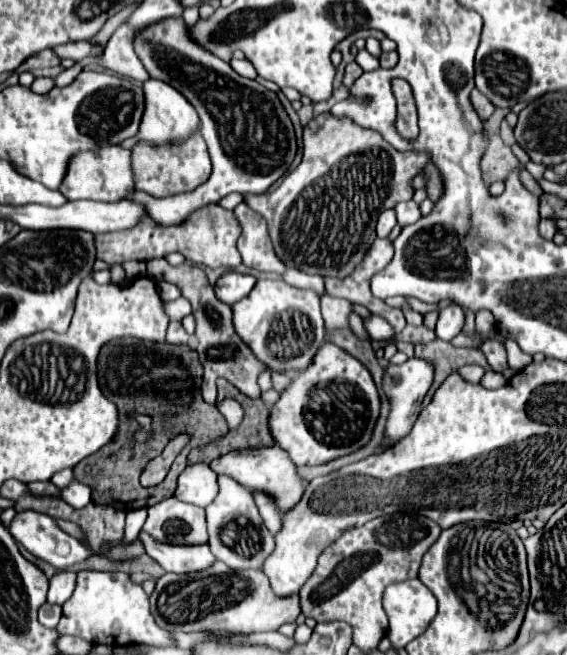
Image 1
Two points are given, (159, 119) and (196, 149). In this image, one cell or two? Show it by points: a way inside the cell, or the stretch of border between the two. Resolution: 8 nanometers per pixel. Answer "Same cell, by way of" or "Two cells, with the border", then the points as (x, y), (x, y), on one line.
Two cells, with the border (131, 150), (132, 148), (134, 148), (136, 144), (141, 142), (168, 145), (182, 143), (184, 140), (187, 140), (194, 132), (198, 132)

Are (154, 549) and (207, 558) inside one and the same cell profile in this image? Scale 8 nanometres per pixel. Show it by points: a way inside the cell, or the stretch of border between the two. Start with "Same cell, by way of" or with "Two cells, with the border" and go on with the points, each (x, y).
Same cell, by way of (163, 557)

